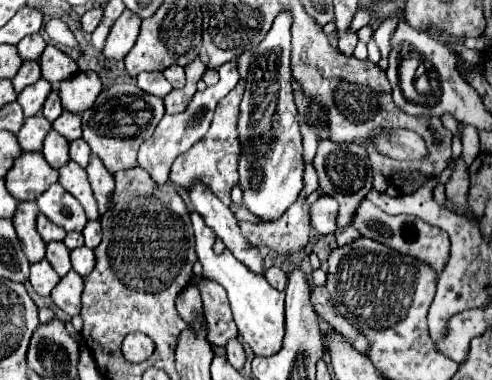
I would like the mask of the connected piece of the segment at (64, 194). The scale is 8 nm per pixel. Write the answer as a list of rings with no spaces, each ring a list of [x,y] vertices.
[[[54,183],[46,193],[36,199],[36,203],[50,221],[64,227],[66,231],[82,231],[88,223],[82,205],[68,191],[64,191],[60,183]]]

